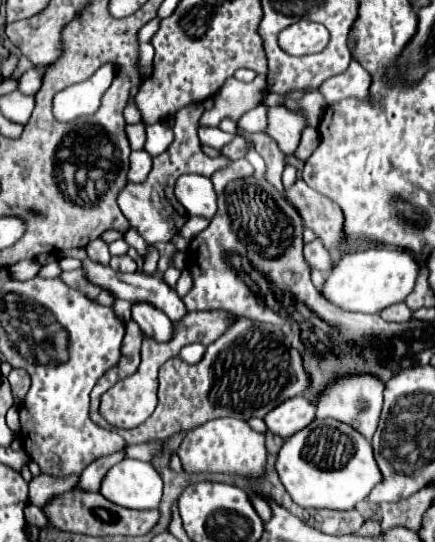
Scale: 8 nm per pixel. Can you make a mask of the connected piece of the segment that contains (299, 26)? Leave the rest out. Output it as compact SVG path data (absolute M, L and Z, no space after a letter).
M298 20L290 26L286 26L278 34L278 46L291 56L302 56L305 54L320 52L330 34L328 30L312 20Z

